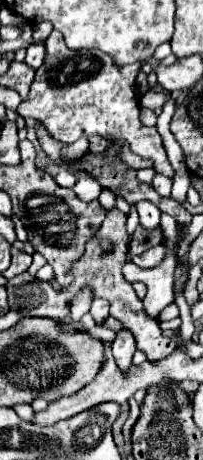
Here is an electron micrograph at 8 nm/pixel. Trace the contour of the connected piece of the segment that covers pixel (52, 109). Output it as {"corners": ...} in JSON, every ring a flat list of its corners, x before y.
{"corners":[[57,30,47,38,45,50,45,60,35,72,35,80,31,84,29,102,21,102,17,108,21,116,39,120,47,126,53,138,65,144,95,132,103,134,109,142,129,142,129,148,135,154,155,162,153,166,157,172,169,178,175,174,157,128,147,128,139,120,139,98,135,88,139,64,117,66,113,58,101,50,69,50]]}

